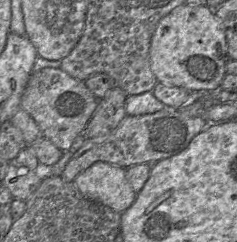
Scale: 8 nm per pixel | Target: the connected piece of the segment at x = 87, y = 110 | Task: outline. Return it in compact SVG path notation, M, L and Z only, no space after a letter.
M44 68L32 73L21 99L21 107L35 120L43 137L62 151L75 149L98 103L99 99L85 82L73 78L60 68Z

